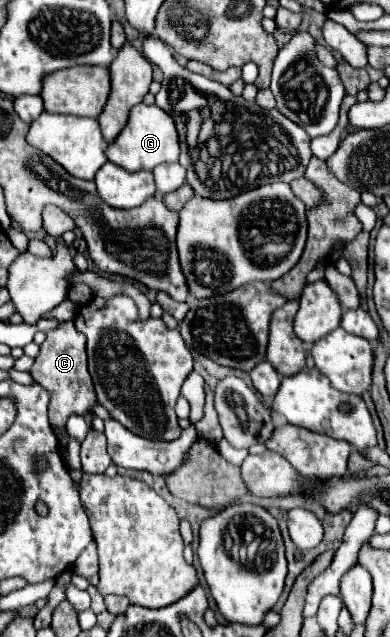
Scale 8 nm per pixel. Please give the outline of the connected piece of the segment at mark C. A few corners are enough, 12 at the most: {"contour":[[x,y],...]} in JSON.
{"contour":[[61,322],[31,376],[51,392],[49,424],[67,448],[67,420],[93,414],[85,336]]}

